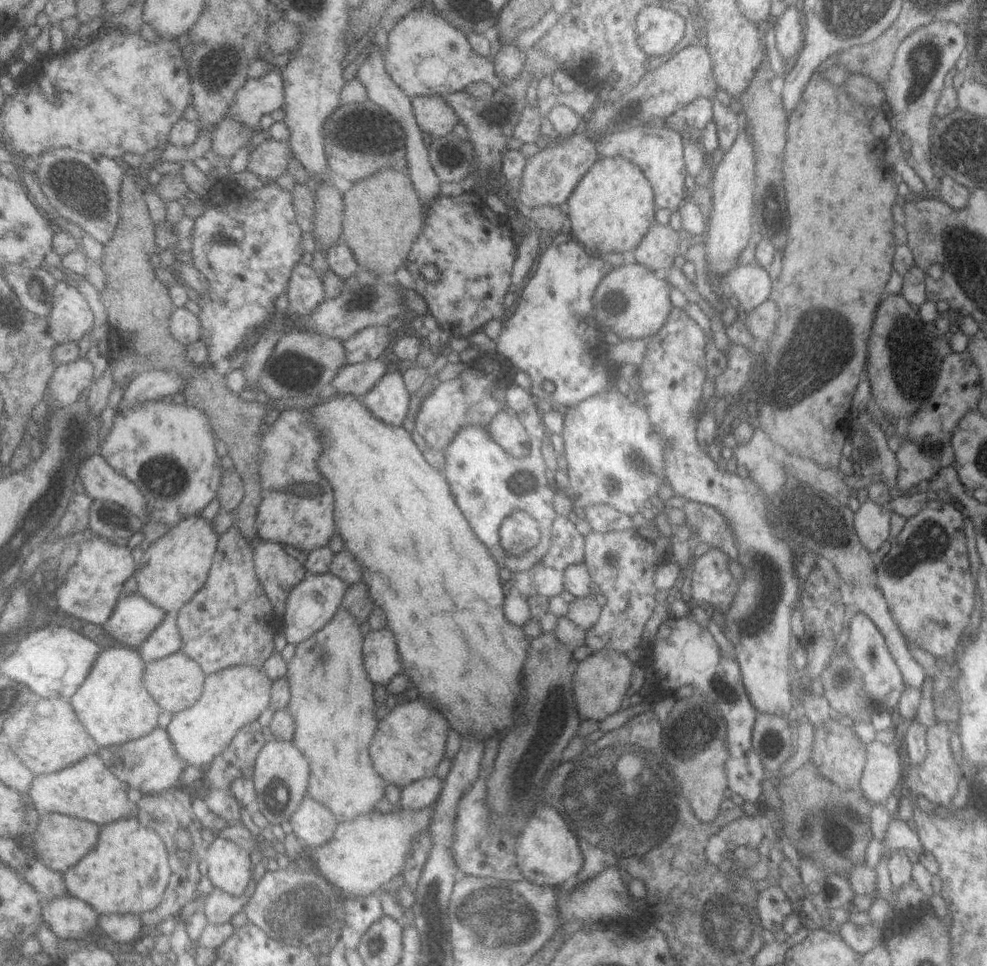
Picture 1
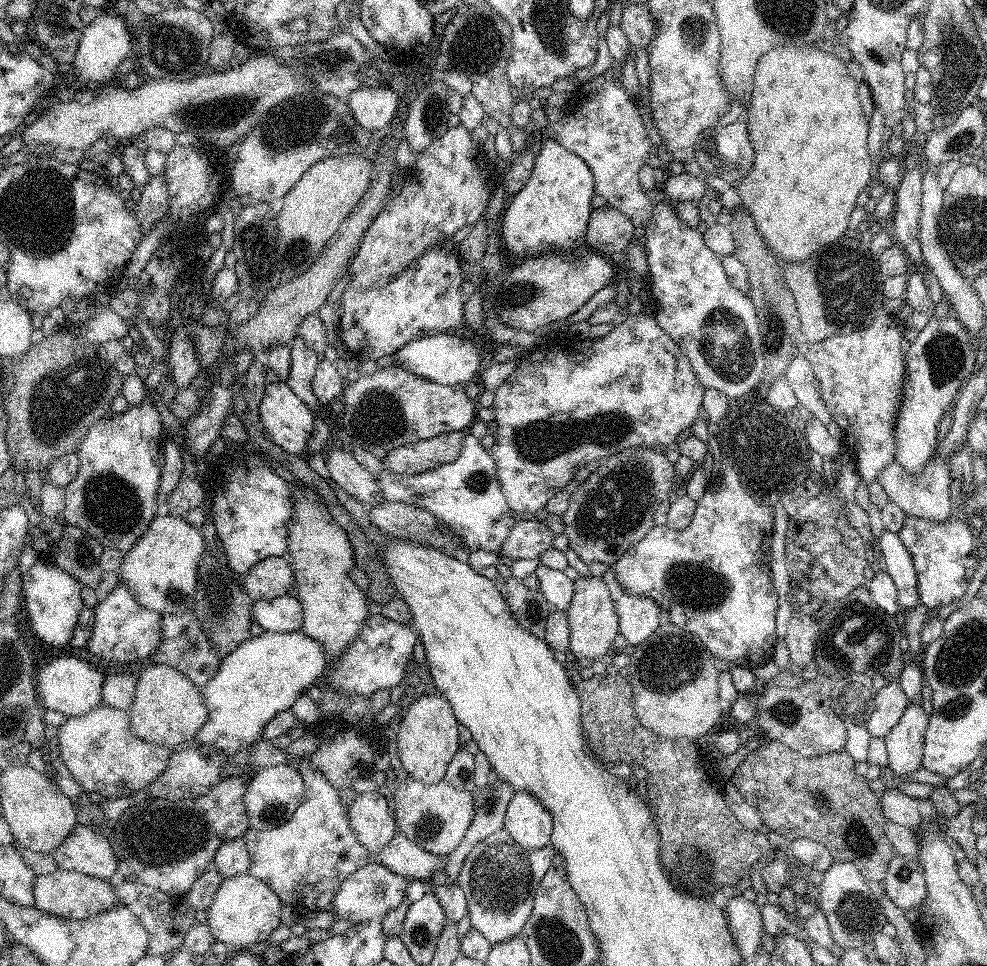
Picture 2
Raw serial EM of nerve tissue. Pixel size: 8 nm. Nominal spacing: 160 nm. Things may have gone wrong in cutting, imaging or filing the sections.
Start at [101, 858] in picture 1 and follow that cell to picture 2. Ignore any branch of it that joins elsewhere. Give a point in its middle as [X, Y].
[100, 949]

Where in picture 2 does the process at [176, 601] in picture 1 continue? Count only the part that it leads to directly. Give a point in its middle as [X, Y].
[163, 570]

